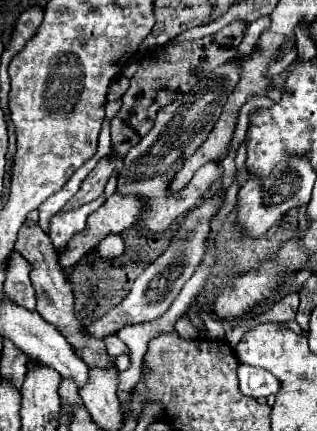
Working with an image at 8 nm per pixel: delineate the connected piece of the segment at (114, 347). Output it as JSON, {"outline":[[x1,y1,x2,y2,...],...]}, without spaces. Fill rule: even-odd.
{"outline":[[115,335,115,339,104,339,107,351,110,356,116,357,120,354,130,355,127,346]]}

